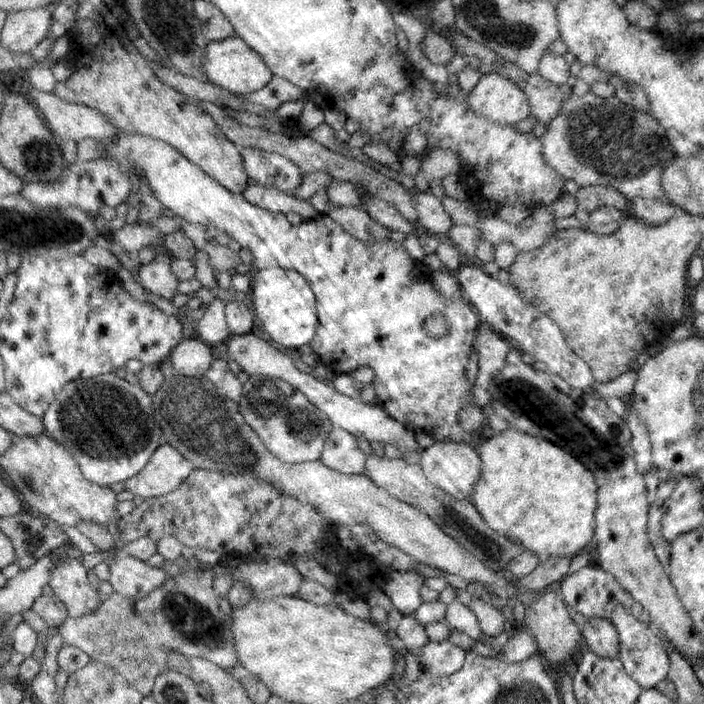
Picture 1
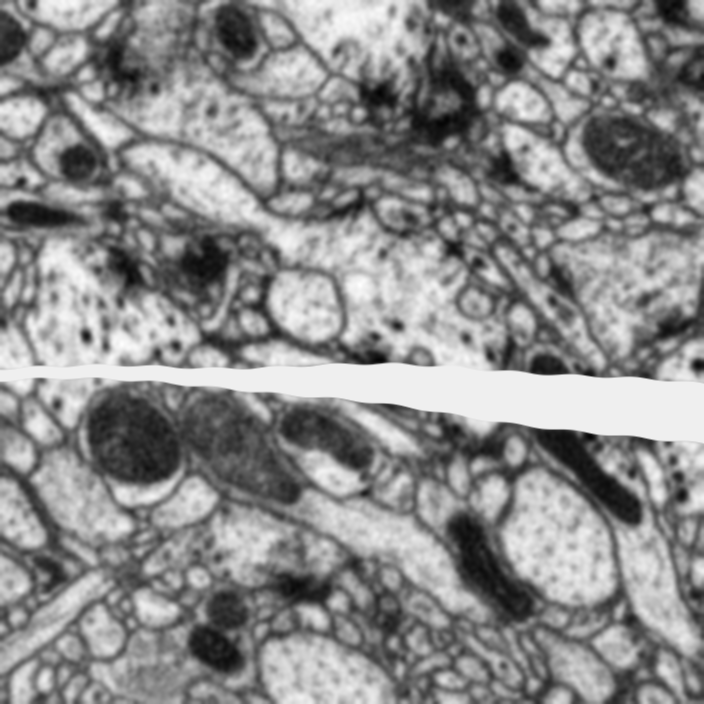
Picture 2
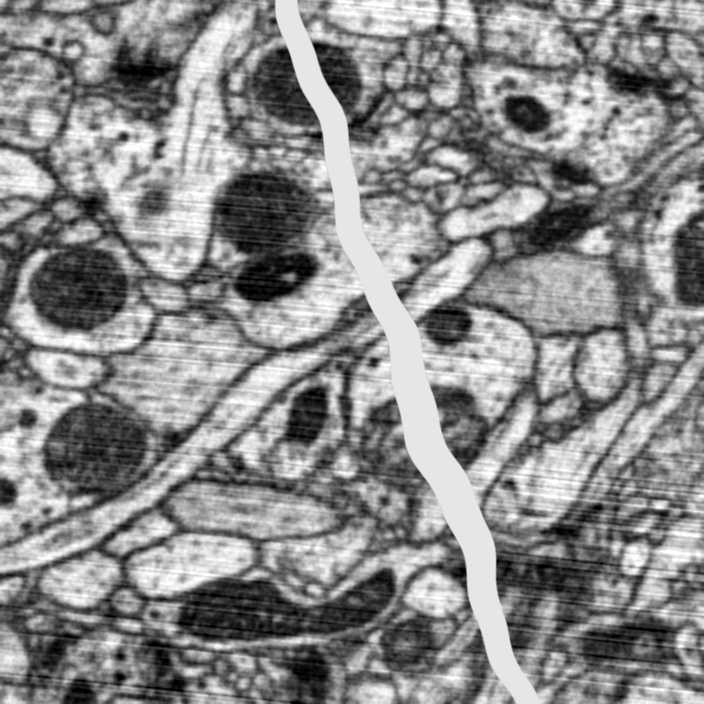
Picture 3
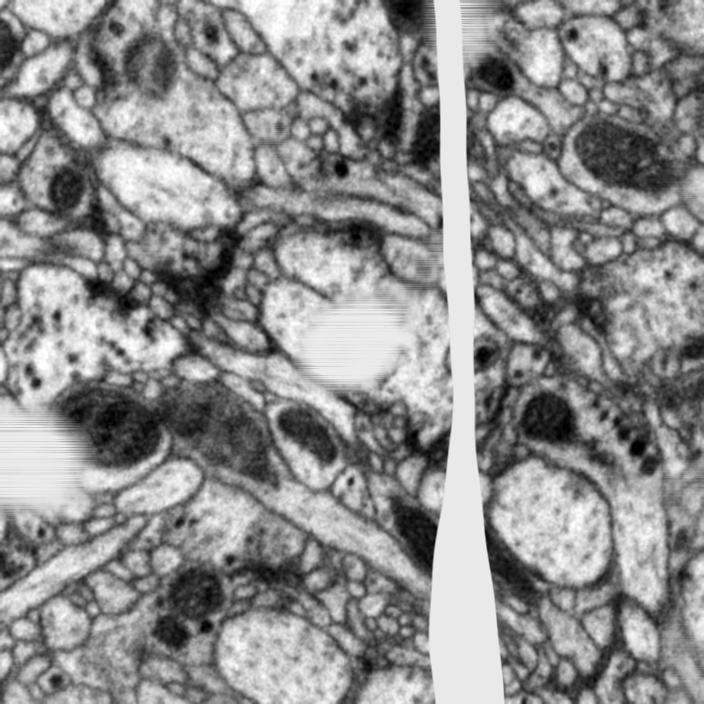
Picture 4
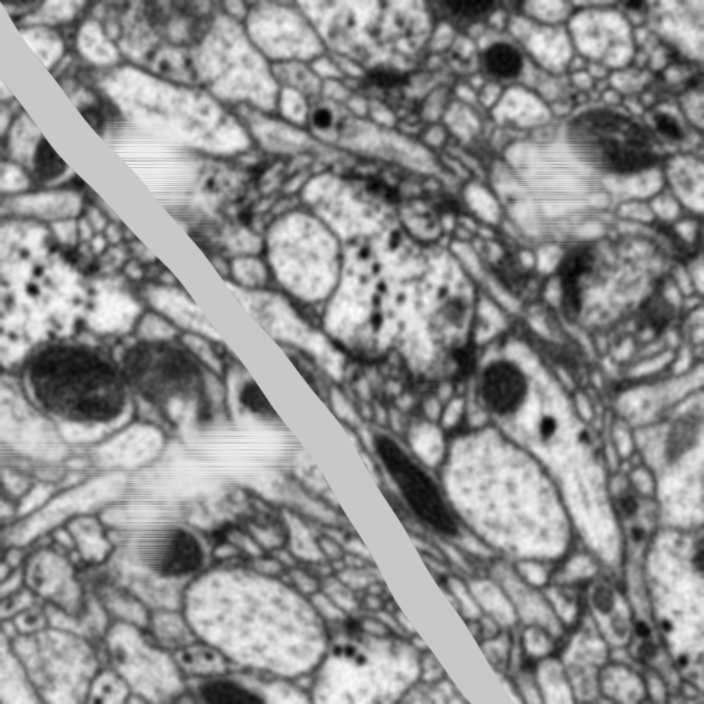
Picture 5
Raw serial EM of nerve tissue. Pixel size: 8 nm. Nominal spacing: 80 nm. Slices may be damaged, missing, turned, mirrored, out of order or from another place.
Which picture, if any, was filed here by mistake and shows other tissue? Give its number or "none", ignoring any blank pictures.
3

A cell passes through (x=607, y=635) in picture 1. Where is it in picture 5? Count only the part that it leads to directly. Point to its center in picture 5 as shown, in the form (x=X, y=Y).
(x=621, y=685)

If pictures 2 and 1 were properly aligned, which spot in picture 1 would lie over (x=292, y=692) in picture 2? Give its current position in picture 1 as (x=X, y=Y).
(x=255, y=653)

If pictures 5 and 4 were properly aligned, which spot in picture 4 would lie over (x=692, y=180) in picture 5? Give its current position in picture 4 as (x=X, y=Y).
(x=699, y=190)

